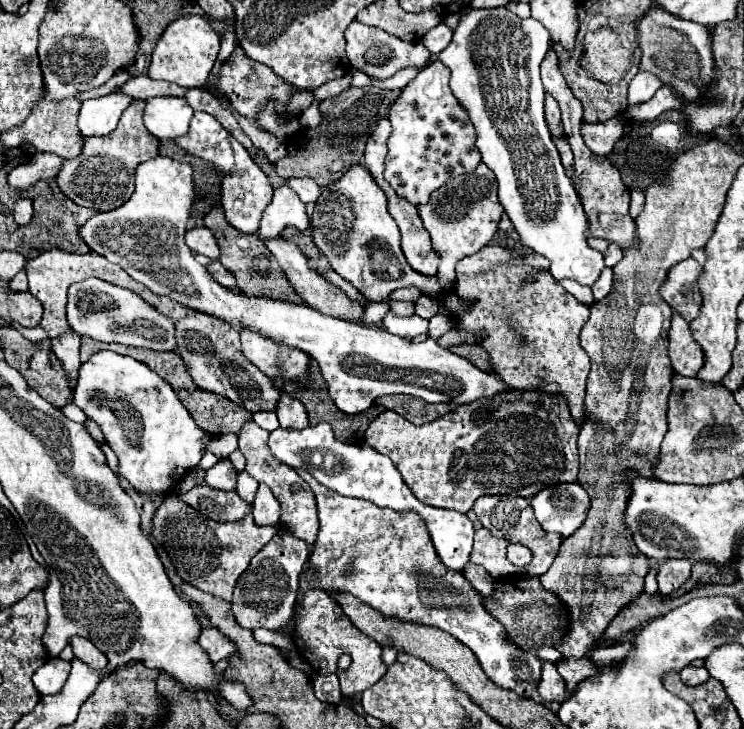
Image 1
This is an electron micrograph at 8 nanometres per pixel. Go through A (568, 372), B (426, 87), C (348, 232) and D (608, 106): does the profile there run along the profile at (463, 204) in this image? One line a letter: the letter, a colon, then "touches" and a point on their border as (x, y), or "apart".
A: touches (464, 258)
B: touches (446, 182)
C: touches (439, 284)
D: apart

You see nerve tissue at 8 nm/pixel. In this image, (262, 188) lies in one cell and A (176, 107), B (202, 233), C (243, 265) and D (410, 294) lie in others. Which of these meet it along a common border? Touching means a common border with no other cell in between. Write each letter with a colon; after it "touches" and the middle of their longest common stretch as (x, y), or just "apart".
A: touches (188, 126)
B: apart
C: touches (225, 217)
D: apart

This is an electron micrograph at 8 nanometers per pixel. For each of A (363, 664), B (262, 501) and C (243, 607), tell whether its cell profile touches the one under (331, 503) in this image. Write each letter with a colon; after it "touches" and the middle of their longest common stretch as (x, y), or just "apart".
A: touches (314, 588)
B: apart
C: touches (302, 572)

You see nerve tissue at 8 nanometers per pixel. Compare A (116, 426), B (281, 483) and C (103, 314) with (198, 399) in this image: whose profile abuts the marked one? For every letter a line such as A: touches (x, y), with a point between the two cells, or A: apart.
A: touches (160, 377)
B: touches (242, 426)
C: touches (126, 344)

